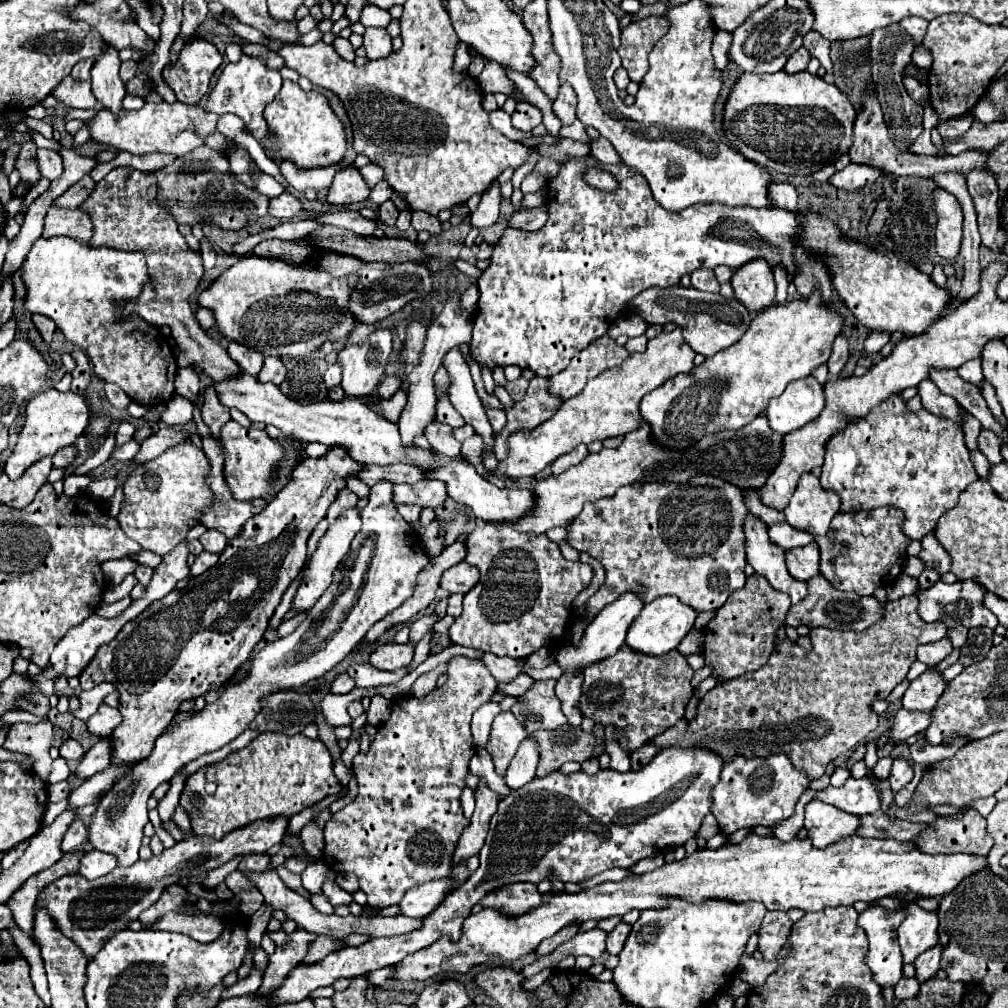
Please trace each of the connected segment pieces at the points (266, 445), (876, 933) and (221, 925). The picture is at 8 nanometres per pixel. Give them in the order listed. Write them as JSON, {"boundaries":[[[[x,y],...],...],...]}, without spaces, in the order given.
{"boundaries":[[[[229,420],[227,424],[221,426],[219,440],[225,450],[225,482],[237,500],[255,500],[263,498],[269,494],[273,486],[273,472],[275,464],[285,458],[285,452],[277,440],[271,440],[265,430],[253,430],[253,428],[243,428],[237,422]]],[[[869,906],[859,914],[859,926],[869,938],[869,952],[865,964],[871,968],[873,980],[879,986],[893,986],[903,976],[901,952],[897,946],[897,928],[905,918],[905,906],[899,910],[885,910],[879,906]]],[[[167,912],[153,930],[169,930],[169,932],[179,932],[179,934],[187,934],[189,938],[209,944],[213,940],[217,940],[221,936],[221,932],[225,930],[225,922],[217,916],[207,916],[207,914],[199,914],[199,916],[189,916],[189,914],[171,914]]]]}

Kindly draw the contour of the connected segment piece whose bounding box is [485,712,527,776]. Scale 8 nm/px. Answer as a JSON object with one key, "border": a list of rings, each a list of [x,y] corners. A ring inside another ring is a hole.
{"border":[[[499,712],[491,724],[489,742],[485,744],[485,750],[491,754],[495,762],[497,774],[505,774],[505,768],[513,760],[519,744],[525,740],[527,732],[517,724],[517,718],[511,712]]]}

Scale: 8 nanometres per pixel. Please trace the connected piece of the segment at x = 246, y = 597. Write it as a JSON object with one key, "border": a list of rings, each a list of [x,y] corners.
{"border":[[[329,448],[323,458],[307,458],[299,462],[281,492],[257,516],[251,516],[243,524],[239,536],[229,540],[227,548],[219,554],[217,566],[191,580],[187,588],[173,590],[169,596],[153,602],[145,612],[141,612],[141,616],[127,622],[109,644],[97,648],[97,654],[79,680],[83,690],[89,690],[89,680],[97,680],[97,684],[111,682],[119,692],[119,712],[123,716],[123,724],[119,724],[109,736],[113,748],[111,764],[131,766],[149,756],[153,740],[169,726],[183,700],[203,696],[209,690],[219,690],[249,658],[253,646],[265,634],[267,622],[281,602],[283,592],[305,564],[307,538],[311,536],[313,526],[325,518],[329,504],[345,486],[345,478],[355,476],[359,470],[361,466],[353,464],[341,448]]]}

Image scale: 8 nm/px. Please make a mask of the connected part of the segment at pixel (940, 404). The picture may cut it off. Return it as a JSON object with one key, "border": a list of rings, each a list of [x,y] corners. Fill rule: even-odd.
{"border":[[[923,380],[919,384],[919,396],[923,400],[923,408],[937,414],[937,416],[949,416],[951,420],[959,422],[959,410],[961,406],[947,394],[939,392],[939,388],[931,380]]]}

